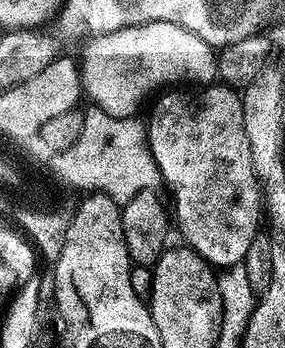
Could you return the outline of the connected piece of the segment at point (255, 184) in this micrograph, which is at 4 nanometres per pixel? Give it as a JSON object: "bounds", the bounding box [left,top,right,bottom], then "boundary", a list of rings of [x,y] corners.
{"bounds":[146,84,262,268],"boundary":[[[208,84],[197,94],[183,94],[180,88],[173,89],[171,92],[164,92],[159,95],[160,99],[156,102],[156,107],[152,110],[152,115],[146,118],[146,137],[148,139],[148,151],[152,153],[152,159],[158,172],[160,173],[161,183],[172,193],[172,202],[170,198],[170,206],[174,211],[174,226],[180,229],[183,241],[198,256],[204,258],[205,262],[212,268],[224,266],[223,268],[233,268],[241,265],[246,256],[246,252],[250,252],[250,244],[254,240],[254,236],[261,229],[260,218],[262,222],[262,210],[260,214],[260,186],[261,179],[256,176],[254,168],[254,160],[250,156],[250,139],[246,137],[246,124],[244,123],[244,99],[233,87],[223,84]]]}

